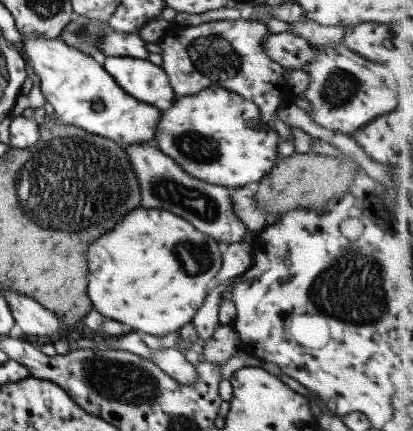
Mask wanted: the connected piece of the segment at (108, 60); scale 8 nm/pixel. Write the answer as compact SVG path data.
M107 56L100 59L107 74L133 98L151 104L155 100L173 100L165 71L146 58Z

